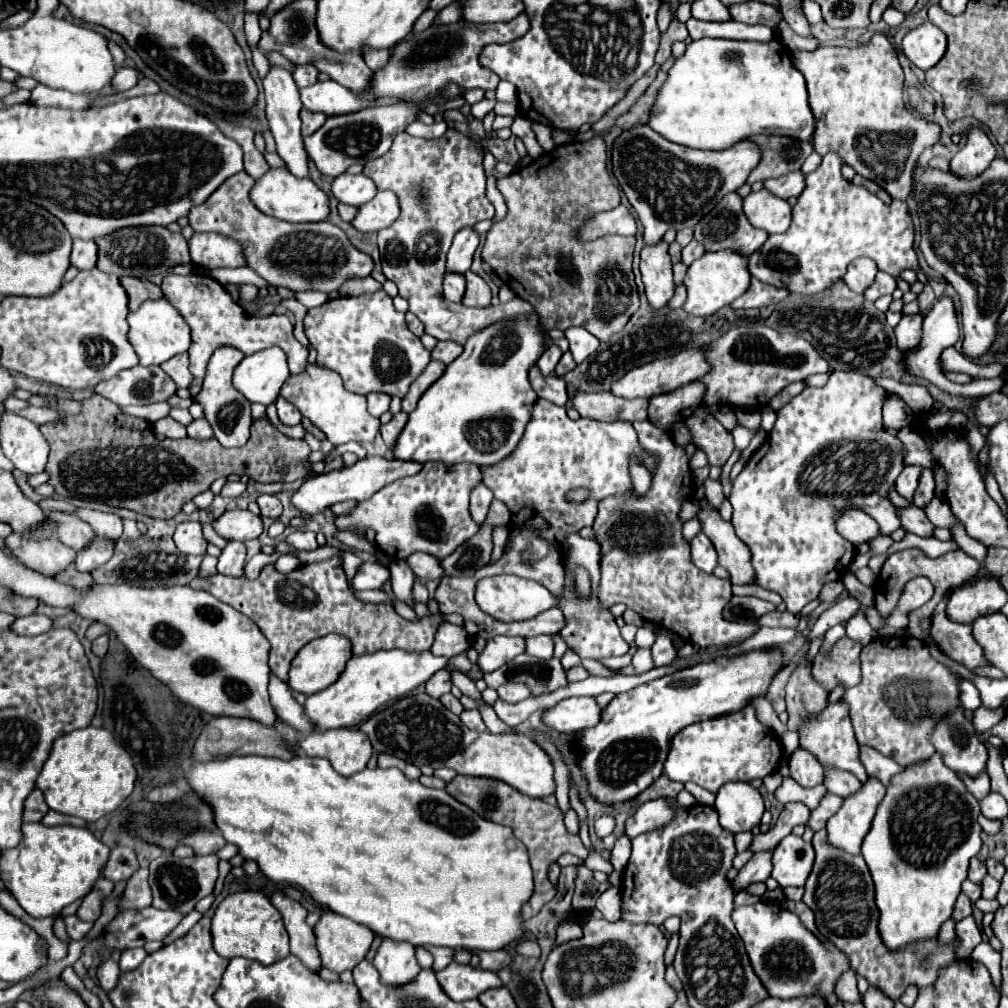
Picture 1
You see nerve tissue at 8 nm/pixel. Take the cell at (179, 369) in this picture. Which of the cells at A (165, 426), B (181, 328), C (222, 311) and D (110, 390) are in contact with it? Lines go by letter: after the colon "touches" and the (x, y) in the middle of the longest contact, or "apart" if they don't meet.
A: apart
B: touches (173, 357)
C: touches (188, 365)
D: touches (169, 376)

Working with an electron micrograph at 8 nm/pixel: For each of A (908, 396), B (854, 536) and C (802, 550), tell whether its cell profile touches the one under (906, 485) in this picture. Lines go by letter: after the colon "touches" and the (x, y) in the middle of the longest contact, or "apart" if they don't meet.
A: apart
B: apart
C: touches (897, 475)

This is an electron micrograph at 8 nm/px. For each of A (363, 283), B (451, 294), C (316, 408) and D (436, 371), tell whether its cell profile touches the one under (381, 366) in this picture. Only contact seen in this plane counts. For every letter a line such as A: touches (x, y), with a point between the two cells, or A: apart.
A: touches (361, 293)
B: apart
C: touches (341, 380)
D: touches (416, 378)

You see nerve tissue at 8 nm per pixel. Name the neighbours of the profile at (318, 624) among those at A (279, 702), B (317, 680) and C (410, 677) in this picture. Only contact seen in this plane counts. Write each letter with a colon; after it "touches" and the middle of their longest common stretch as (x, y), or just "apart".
A: touches (278, 678)
B: touches (312, 641)
C: touches (391, 649)

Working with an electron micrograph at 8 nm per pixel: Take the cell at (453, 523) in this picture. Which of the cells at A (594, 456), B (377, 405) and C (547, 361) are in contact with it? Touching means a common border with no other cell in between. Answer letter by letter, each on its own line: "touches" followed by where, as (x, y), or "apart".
A: touches (480, 473)
B: apart
C: apart

